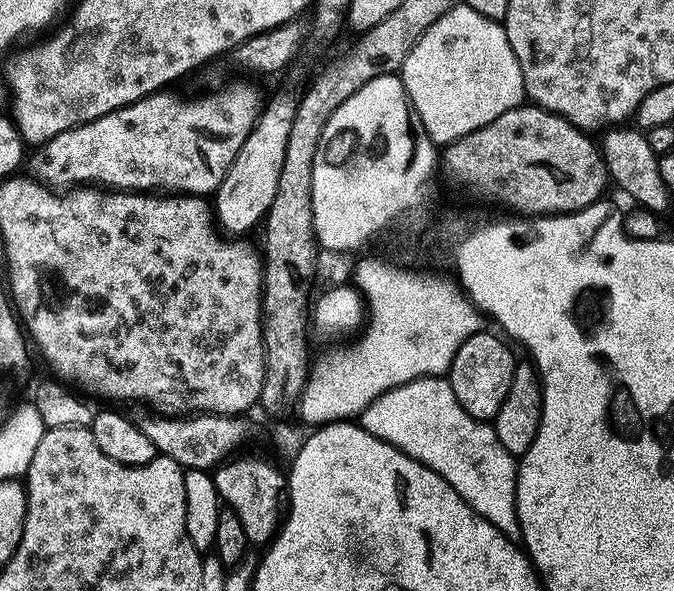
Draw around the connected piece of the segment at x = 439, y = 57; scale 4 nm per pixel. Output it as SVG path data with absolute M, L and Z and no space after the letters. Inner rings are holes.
M468 5L455 7L423 35L400 77L424 132L438 148L484 129L527 99L521 63L503 25Z

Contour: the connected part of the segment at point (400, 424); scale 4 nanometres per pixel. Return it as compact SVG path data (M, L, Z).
M427 376L382 394L358 417L360 427L374 438L385 440L418 463L434 470L506 538L523 541L518 518L518 460L498 440L491 423L470 418L452 389L451 379Z

